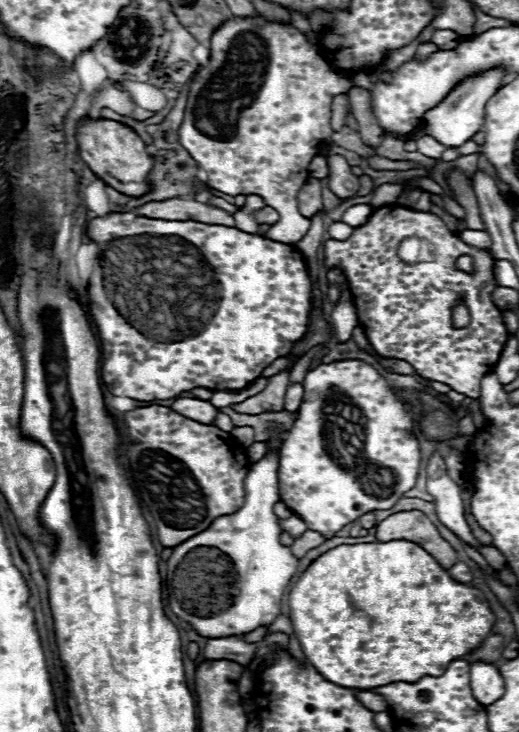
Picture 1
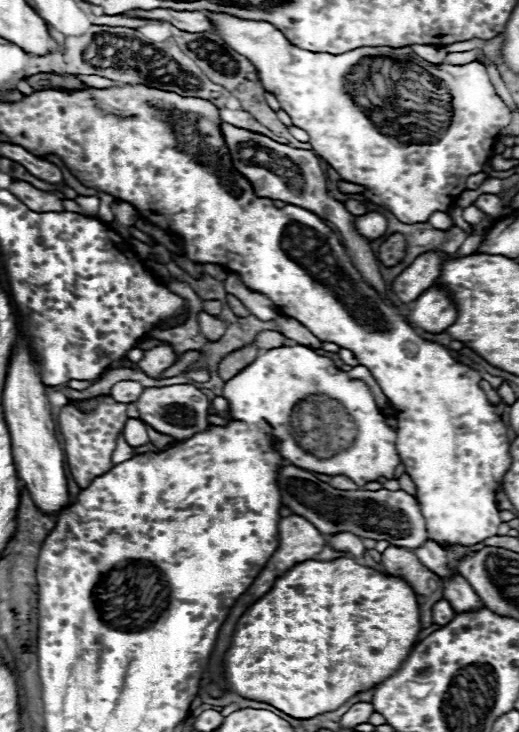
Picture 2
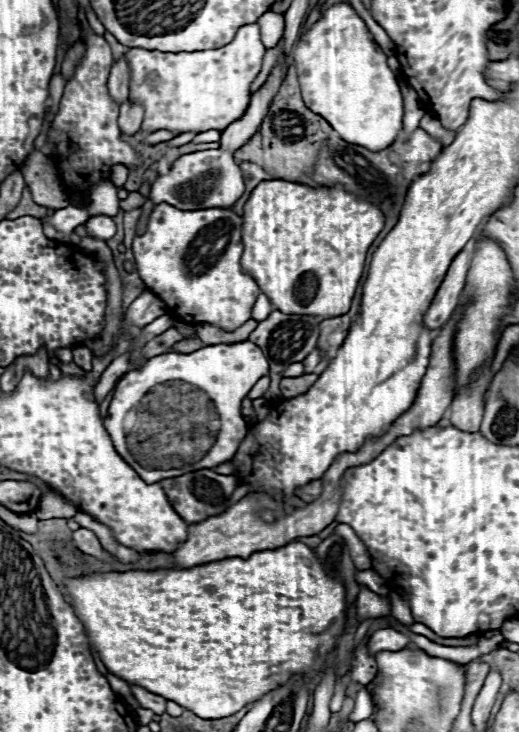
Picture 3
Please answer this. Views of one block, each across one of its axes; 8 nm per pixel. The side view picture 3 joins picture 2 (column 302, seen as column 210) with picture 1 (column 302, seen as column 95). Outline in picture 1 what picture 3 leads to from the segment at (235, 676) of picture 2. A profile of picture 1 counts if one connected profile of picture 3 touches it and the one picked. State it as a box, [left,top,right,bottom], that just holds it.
[288,540,496,690]

